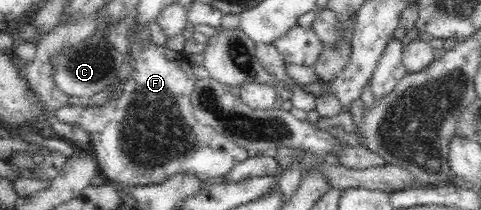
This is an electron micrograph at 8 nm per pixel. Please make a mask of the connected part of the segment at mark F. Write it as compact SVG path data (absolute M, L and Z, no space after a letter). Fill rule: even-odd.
M151 38L150 44L143 50L131 51L131 55L135 57L132 73L113 100L94 108L68 104L56 110L57 118L61 122L79 125L87 131L99 171L106 180L118 182L126 187L149 186L163 184L175 174L192 174L202 181L206 178L222 177L231 167L250 156L247 149L224 137L213 127L199 123L195 118L190 98L197 78L184 52L172 51L167 46L157 47Z

